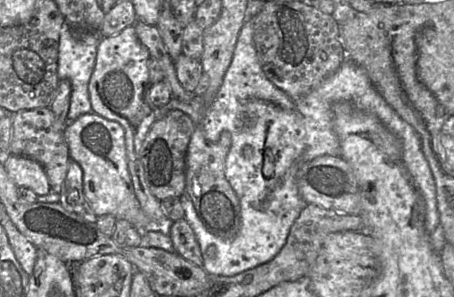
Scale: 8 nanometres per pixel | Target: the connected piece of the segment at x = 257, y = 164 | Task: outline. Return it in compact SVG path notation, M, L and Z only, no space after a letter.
M251 18L242 26L234 49L232 61L227 69L216 99L208 106L203 97L193 95L188 101L173 97L159 109L159 116L173 110L188 115L195 127L201 128L205 138L217 143L223 132L231 136L231 145L225 161L225 176L240 201L241 226L234 239L224 239L212 234L201 222L194 205L187 195L179 198L185 212L185 219L191 226L200 245L203 257L202 268L210 276L234 276L270 261L283 248L295 220L306 205L299 193L297 175L302 166L324 155L339 156L340 142L333 126L333 106L339 101L348 101L358 109L374 115L402 143L402 159L407 171L419 188L426 204L425 227L430 234L437 228L438 210L436 184L429 163L422 151L421 140L415 129L404 121L385 101L372 84L367 72L359 65L345 59L341 67L319 87L300 98L291 98L277 88L264 74L254 40Z

